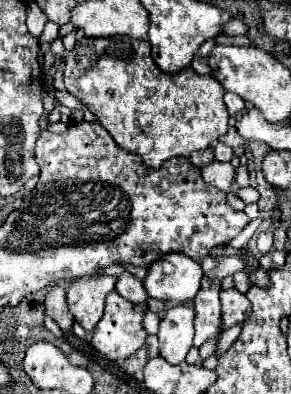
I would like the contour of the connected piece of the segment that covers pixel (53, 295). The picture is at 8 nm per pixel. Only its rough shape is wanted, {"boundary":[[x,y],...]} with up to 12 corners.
{"boundary":[[53,287],[45,295],[45,313],[71,331],[73,315],[65,289]]}

